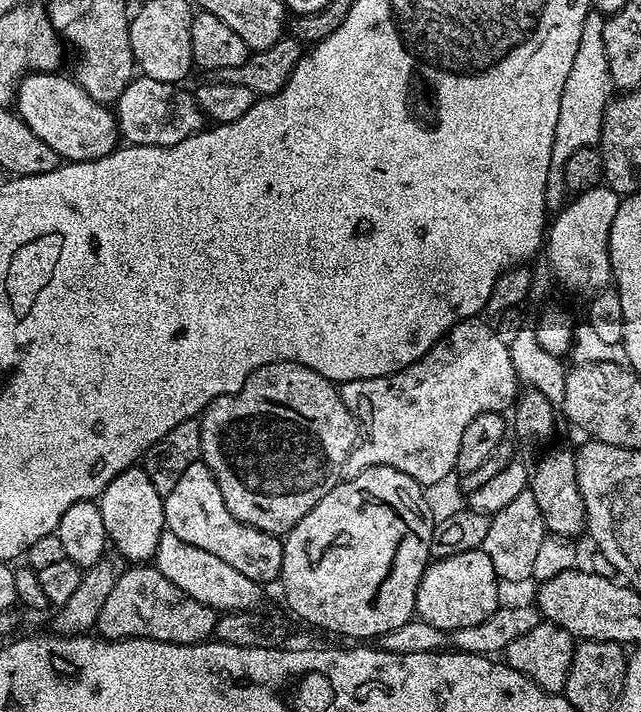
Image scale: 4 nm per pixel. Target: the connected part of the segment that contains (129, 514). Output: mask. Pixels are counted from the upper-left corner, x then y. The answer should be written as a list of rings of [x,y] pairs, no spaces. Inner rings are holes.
[[[133,466],[122,470],[122,474],[115,476],[110,482],[110,486],[106,486],[106,490],[102,490],[98,503],[102,510],[102,523],[106,525],[106,534],[111,547],[124,555],[124,559],[129,562],[151,561],[155,551],[158,550],[159,536],[166,530],[164,526],[164,497],[158,494],[158,490],[154,490],[150,478],[146,478],[143,467]]]

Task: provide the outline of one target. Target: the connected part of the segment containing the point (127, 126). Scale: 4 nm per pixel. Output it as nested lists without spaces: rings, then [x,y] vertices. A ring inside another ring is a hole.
[[[140,74],[122,90],[114,105],[116,126],[128,144],[169,148],[194,134],[205,131],[206,117],[196,104],[195,95],[180,84],[158,82]]]

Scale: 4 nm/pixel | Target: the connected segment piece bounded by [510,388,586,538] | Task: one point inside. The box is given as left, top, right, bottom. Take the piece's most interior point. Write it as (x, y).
(551, 467)

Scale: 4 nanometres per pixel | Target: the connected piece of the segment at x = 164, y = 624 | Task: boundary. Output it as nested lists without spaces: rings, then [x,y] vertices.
[[[129,566],[98,614],[95,631],[105,640],[143,638],[171,644],[203,644],[216,631],[218,612],[183,593],[154,566]]]

